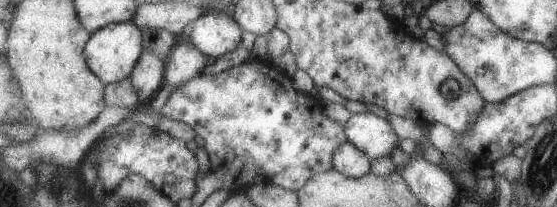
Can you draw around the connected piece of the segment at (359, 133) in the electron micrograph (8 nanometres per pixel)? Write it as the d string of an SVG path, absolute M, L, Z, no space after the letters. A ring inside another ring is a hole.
M372 112L353 114L344 126L347 140L370 160L392 155L399 147L399 137L387 119Z

